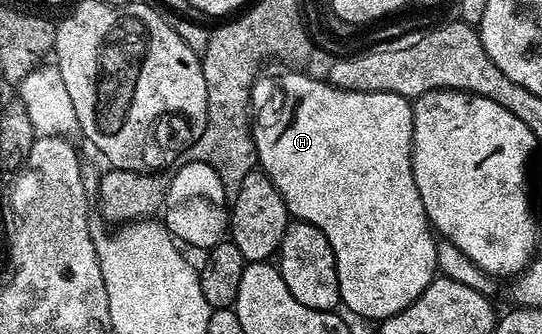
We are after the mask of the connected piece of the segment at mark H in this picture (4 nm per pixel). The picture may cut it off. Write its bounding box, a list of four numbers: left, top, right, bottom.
[251,72,438,318]

